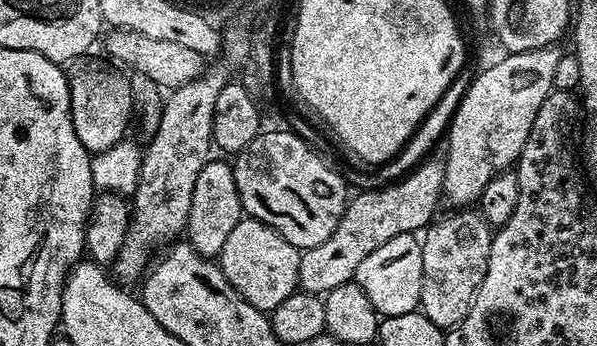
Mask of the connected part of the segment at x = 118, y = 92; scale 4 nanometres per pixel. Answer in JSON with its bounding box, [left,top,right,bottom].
[69,62,133,155]

